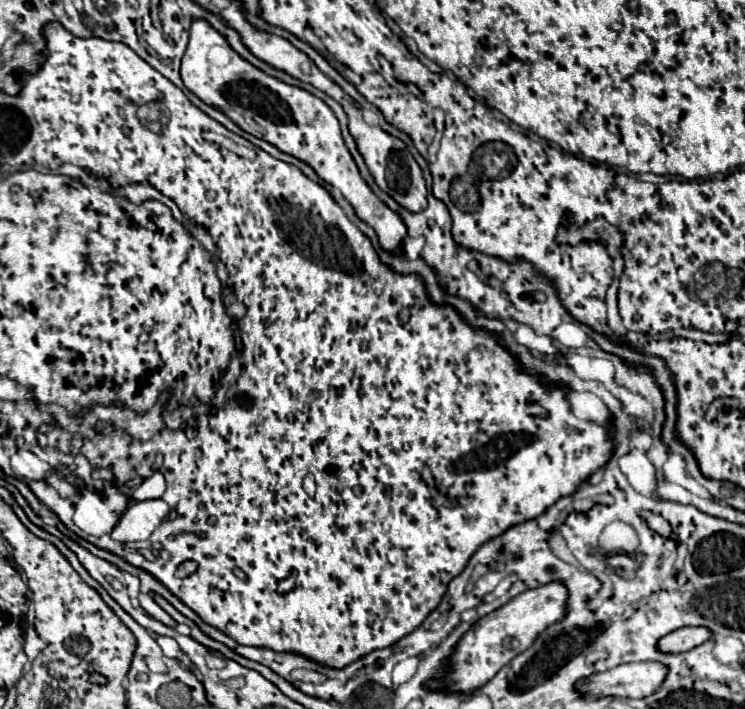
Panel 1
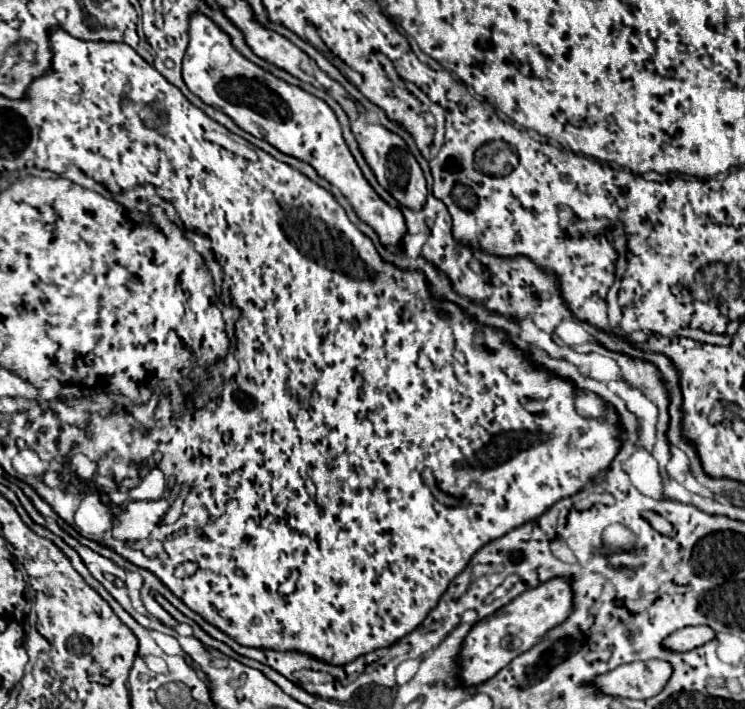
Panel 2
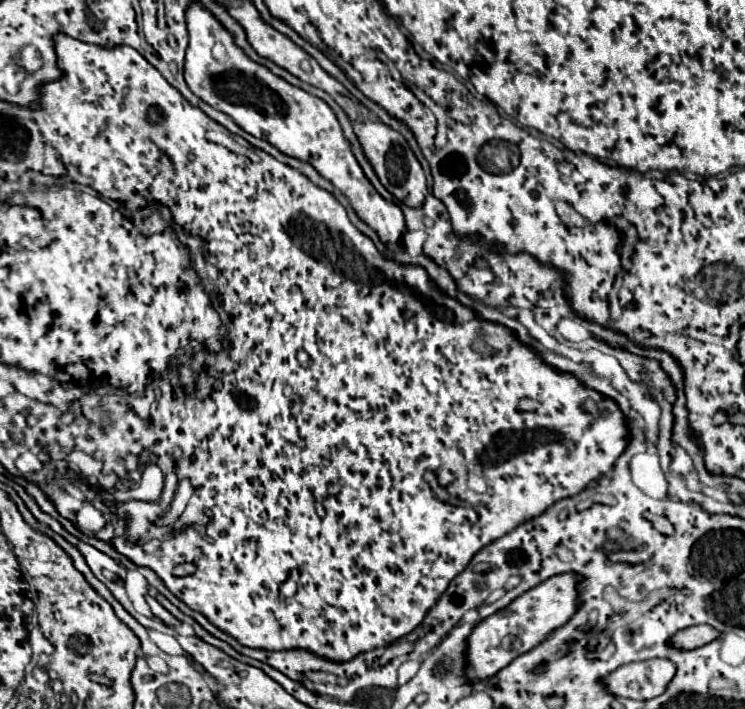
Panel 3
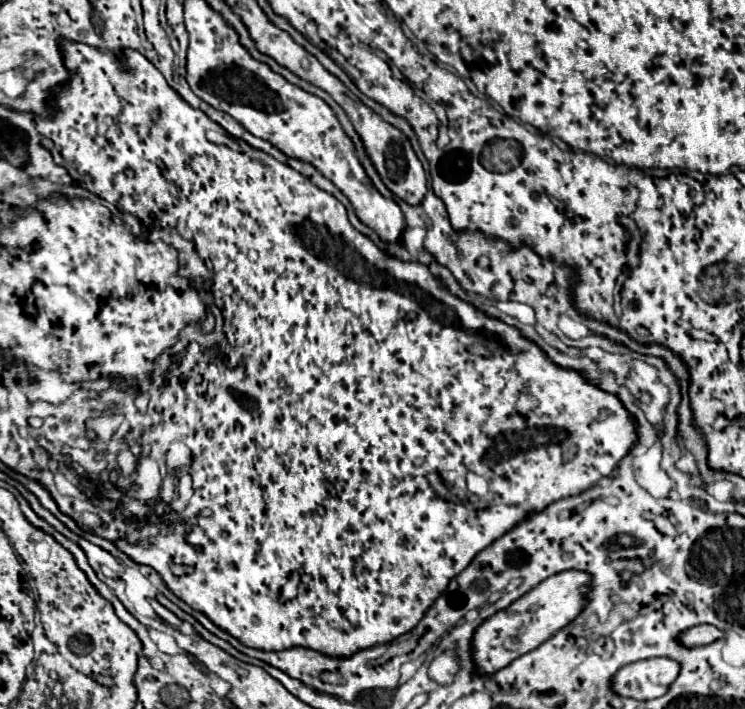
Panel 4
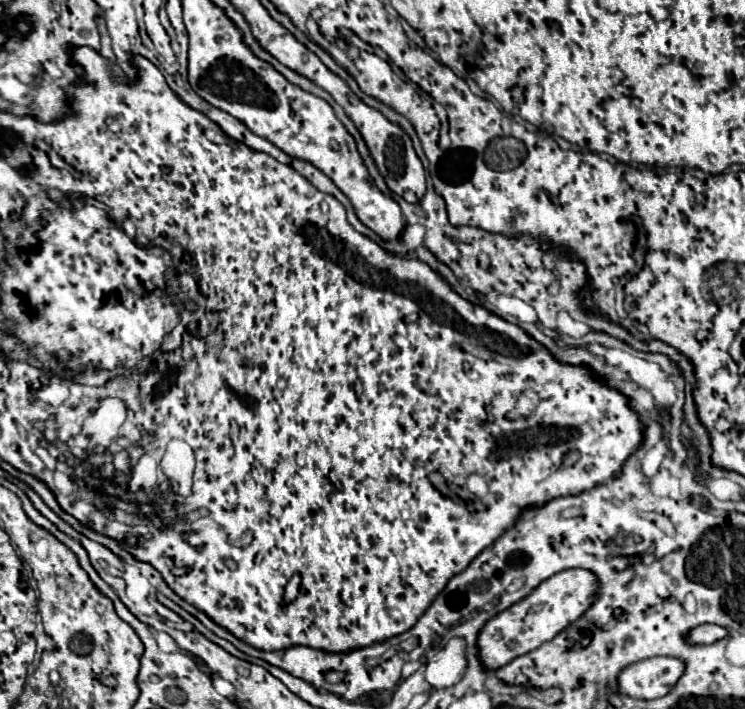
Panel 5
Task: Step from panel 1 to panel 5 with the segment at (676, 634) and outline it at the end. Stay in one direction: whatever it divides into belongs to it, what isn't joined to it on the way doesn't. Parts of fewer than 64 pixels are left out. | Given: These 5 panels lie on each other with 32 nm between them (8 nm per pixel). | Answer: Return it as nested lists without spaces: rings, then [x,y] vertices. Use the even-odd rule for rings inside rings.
[[[702,624],[692,630],[692,636],[688,636],[688,640],[692,640],[692,644],[712,644],[726,636],[728,636],[726,628],[716,626],[716,624]]]

